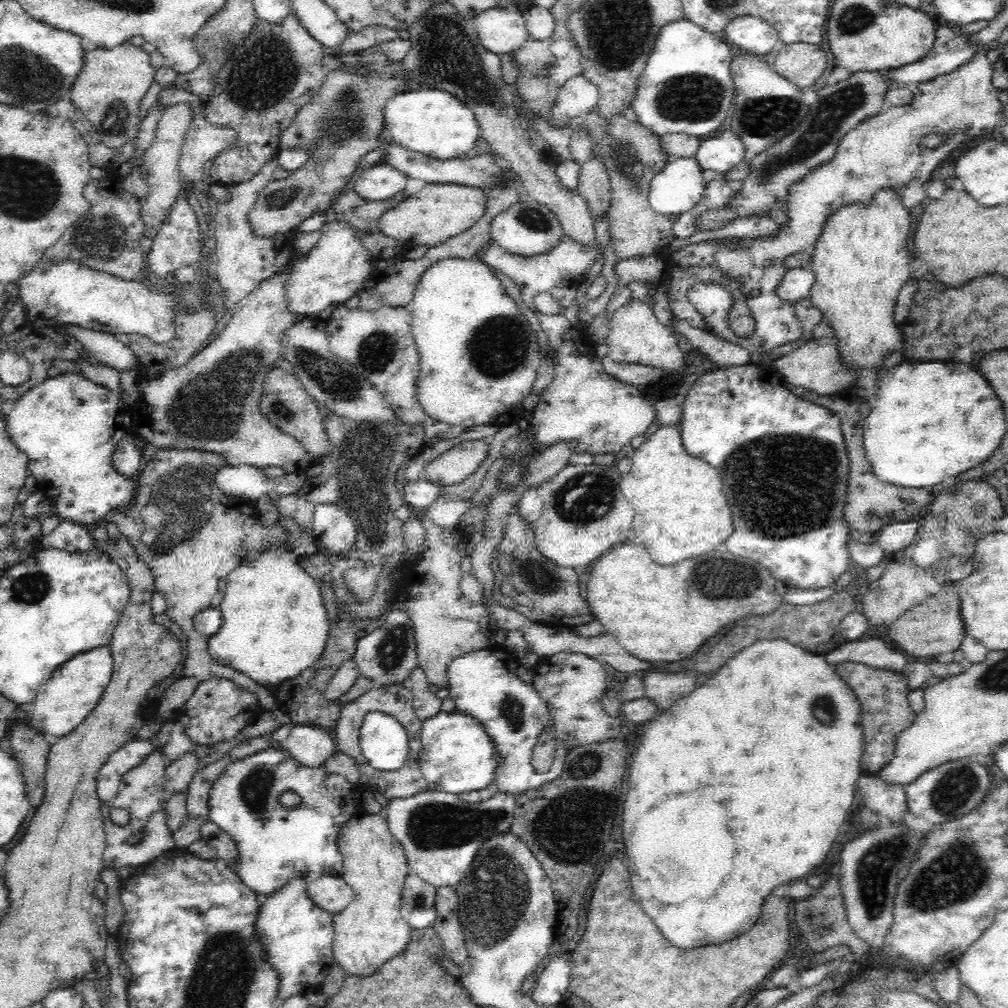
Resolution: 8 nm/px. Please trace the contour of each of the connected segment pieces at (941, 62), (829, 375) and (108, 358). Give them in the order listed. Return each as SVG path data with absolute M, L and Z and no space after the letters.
M940 23L936 29L932 50L930 50L923 59L900 68L895 68L894 70L888 70L884 73L884 76L886 76L887 80L890 80L892 85L907 85L914 83L914 85L918 86L919 84L933 81L937 76L950 74L950 72L962 66L968 58L972 58L977 47L978 46L968 41L967 34L961 31L958 32L951 25Z
M836 337L813 338L794 352L775 359L774 369L782 377L783 382L794 391L810 390L819 393L819 396L831 395L847 387L854 387L854 382L857 382L858 378L858 372L848 369L843 364Z
M62 324L59 331L63 335L74 337L74 339L82 343L84 351L88 352L102 365L116 370L126 370L126 368L140 370L138 357L134 355L134 351L121 341L118 341L113 334L88 330L76 324Z

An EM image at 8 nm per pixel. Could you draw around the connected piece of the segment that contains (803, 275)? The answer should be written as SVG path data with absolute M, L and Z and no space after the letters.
M810 266L790 269L776 287L776 294L792 304L808 299L814 281L815 274Z

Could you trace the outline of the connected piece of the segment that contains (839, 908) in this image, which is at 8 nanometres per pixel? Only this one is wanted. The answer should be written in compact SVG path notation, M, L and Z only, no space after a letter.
M830 876L828 882L824 882L822 890L818 890L818 894L809 897L806 902L794 903L794 910L796 910L794 924L800 930L800 934L804 936L804 940L808 942L808 946L816 954L823 953L825 950L840 944L849 947L850 952L854 953L857 966L860 963L865 963L874 949L860 937L857 937L850 926L844 900L842 900L842 888L840 888L840 882L836 876Z

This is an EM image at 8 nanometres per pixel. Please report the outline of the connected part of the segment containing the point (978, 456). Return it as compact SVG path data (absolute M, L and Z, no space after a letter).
M916 362L916 364L898 364L894 368L890 368L884 378L880 380L878 386L878 402L872 400L871 411L867 414L863 422L863 447L866 453L866 458L874 474L885 483L890 483L902 488L928 488L935 484L940 484L944 476L956 476L960 472L966 472L970 468L974 468L976 464L984 462L996 448L1000 446L1003 436L1006 434L1006 420L1004 420L1004 412L1002 412L1002 404L996 398L996 394L990 386L988 380L984 380L978 372L970 370L966 364L956 364L954 370L950 370L950 366L942 364L942 362Z

